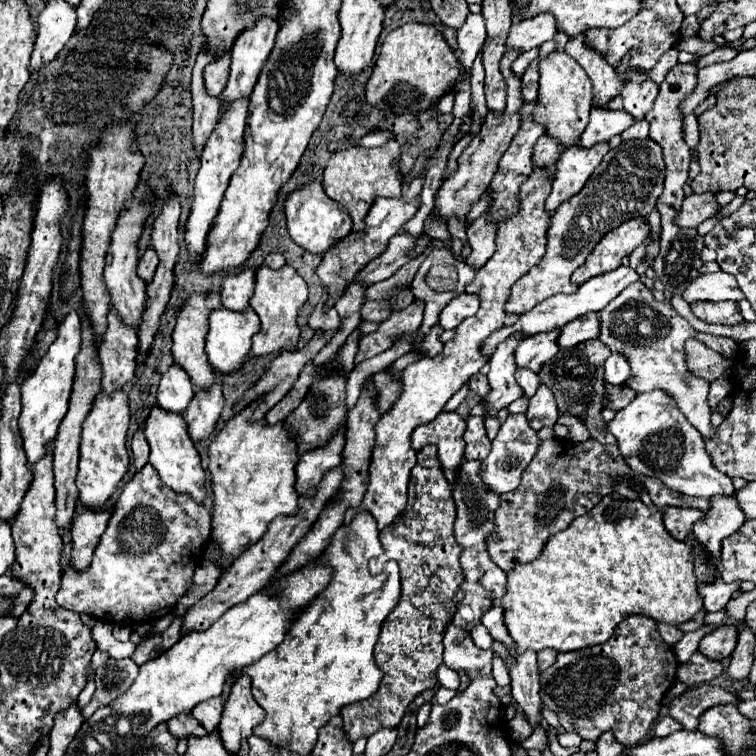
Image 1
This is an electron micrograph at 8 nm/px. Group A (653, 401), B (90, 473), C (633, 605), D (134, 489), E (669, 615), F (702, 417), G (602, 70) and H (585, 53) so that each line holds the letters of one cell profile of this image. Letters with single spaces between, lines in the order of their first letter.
A
B
C E
D
F
G H

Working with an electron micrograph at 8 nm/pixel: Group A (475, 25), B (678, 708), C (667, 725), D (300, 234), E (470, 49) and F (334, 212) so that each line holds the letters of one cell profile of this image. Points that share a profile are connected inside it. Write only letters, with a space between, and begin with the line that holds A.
A E
B
C
D F

